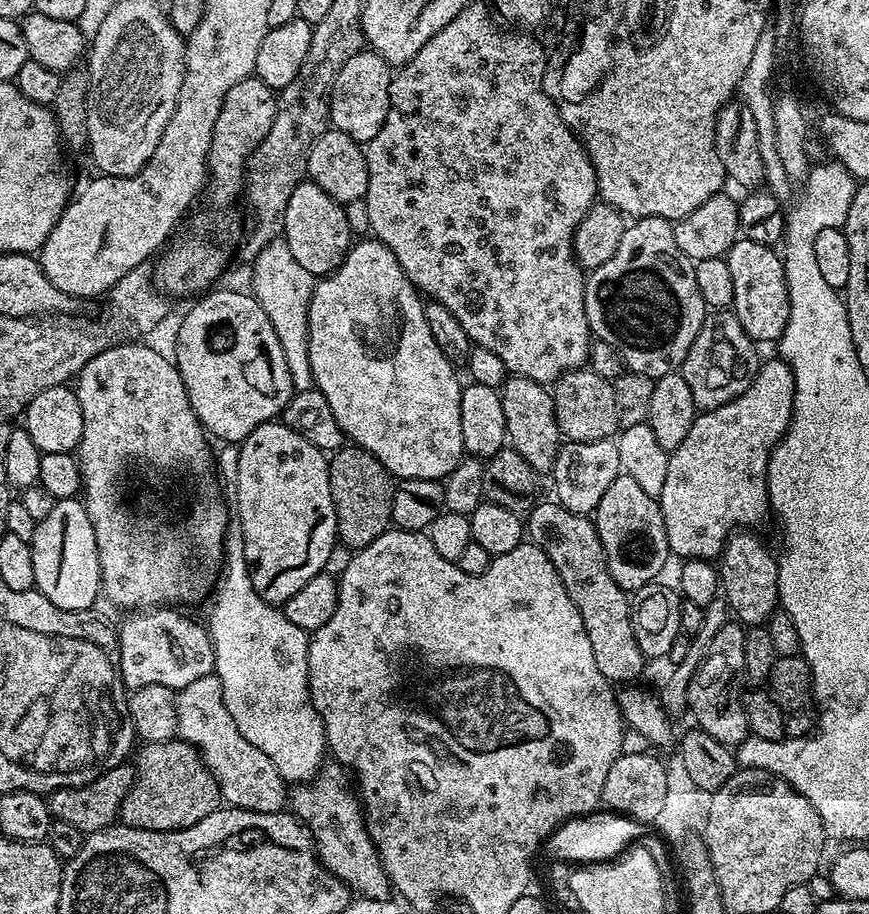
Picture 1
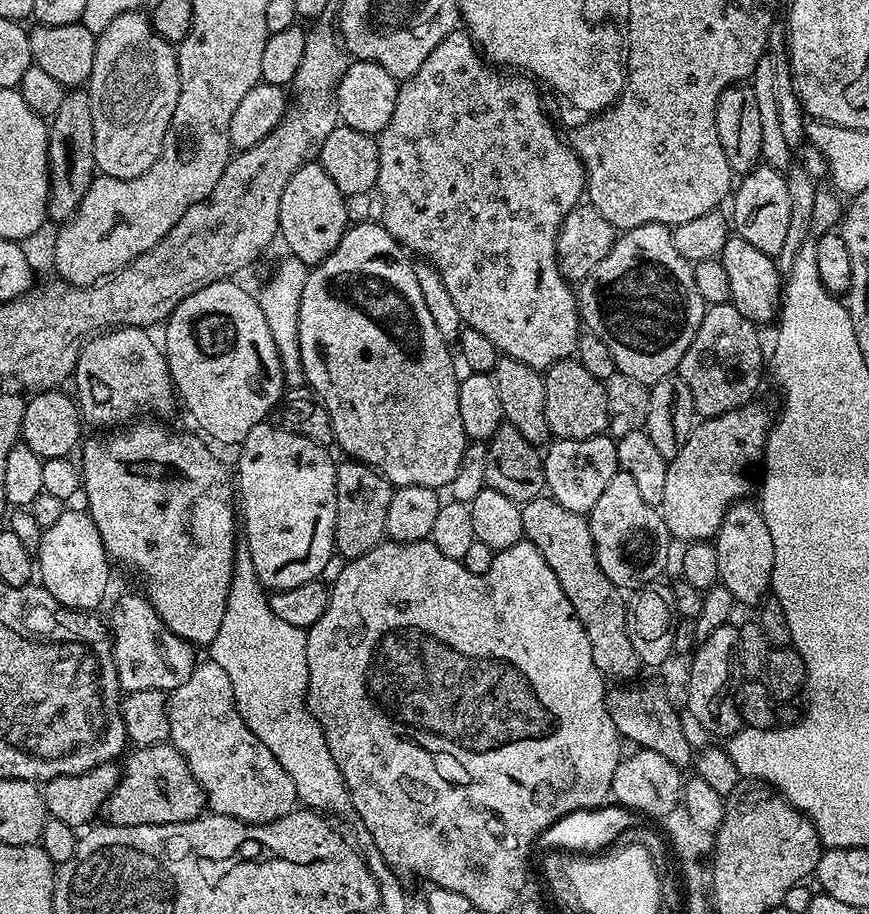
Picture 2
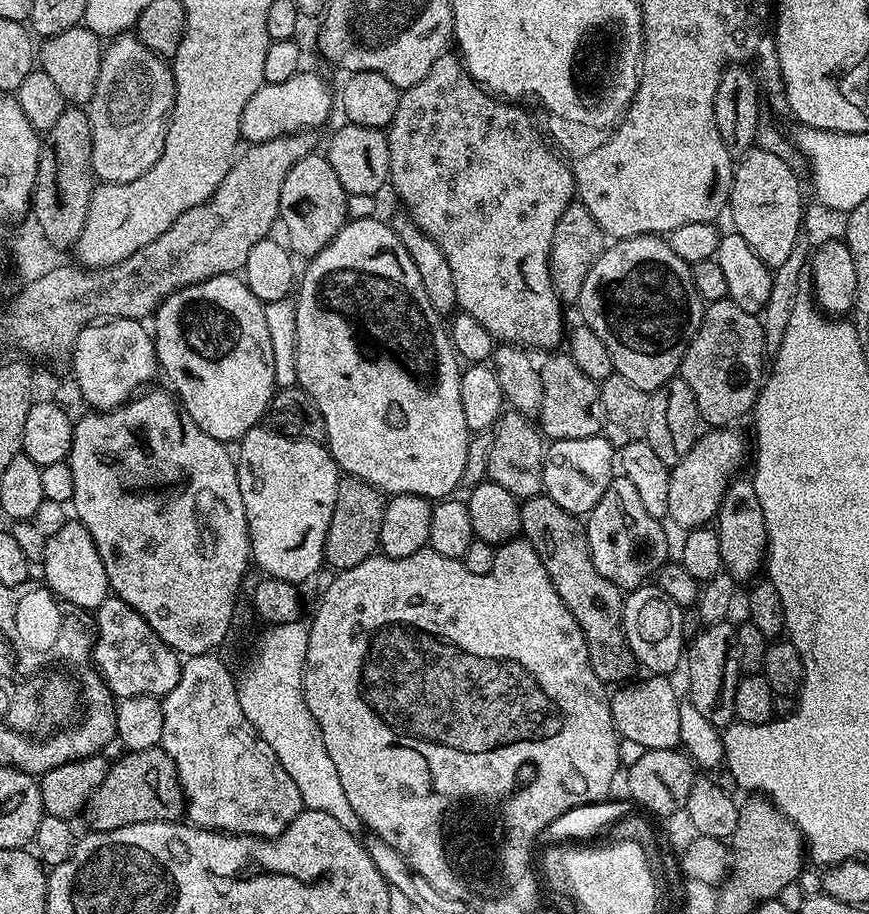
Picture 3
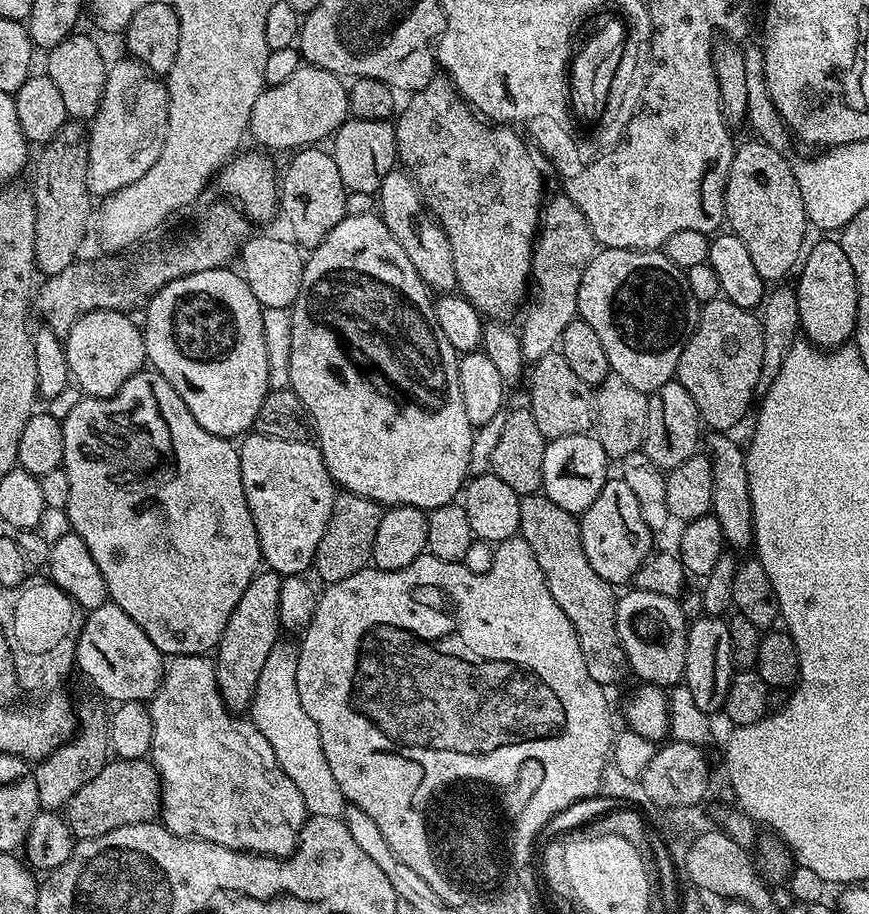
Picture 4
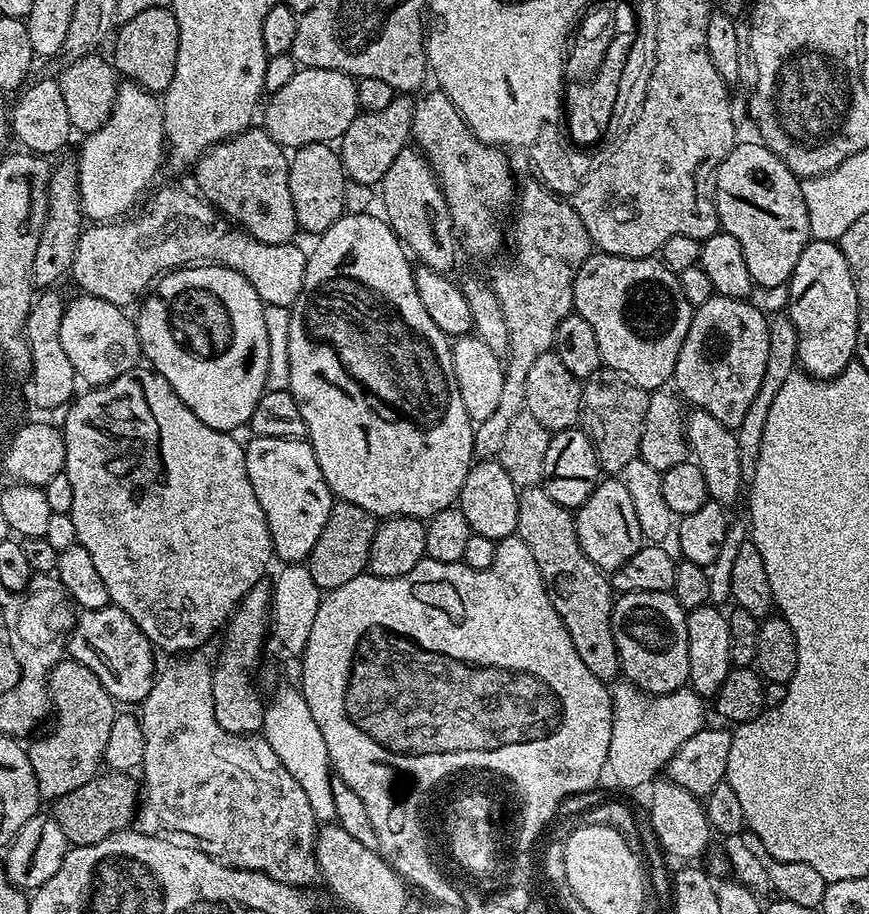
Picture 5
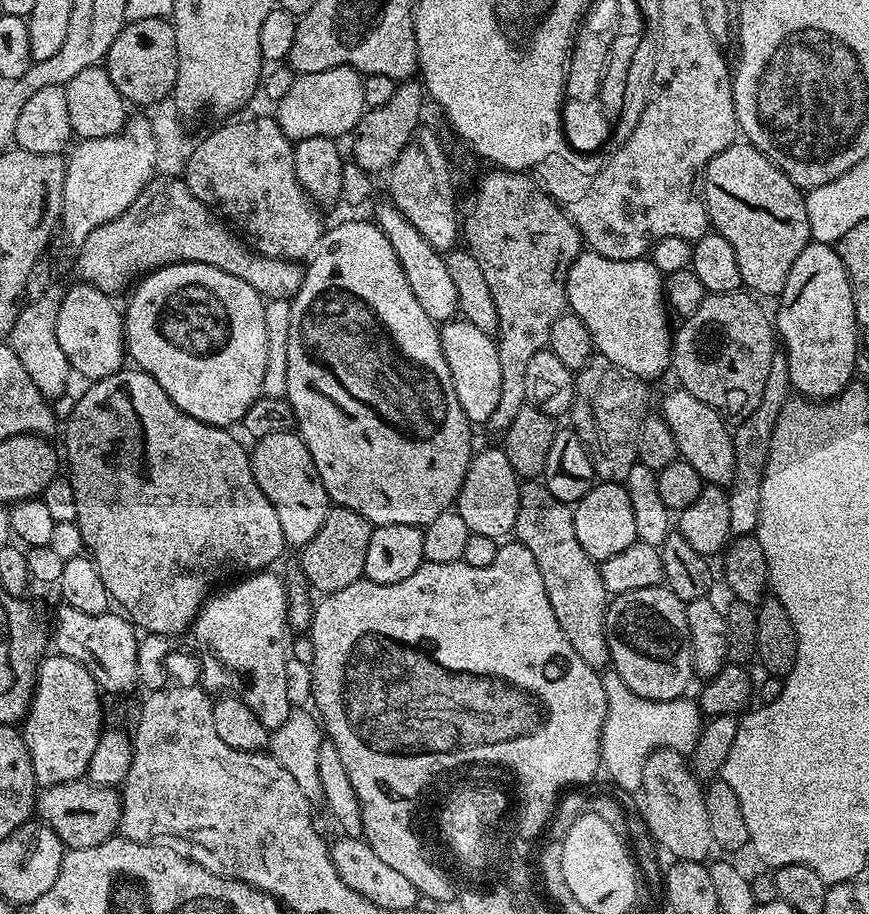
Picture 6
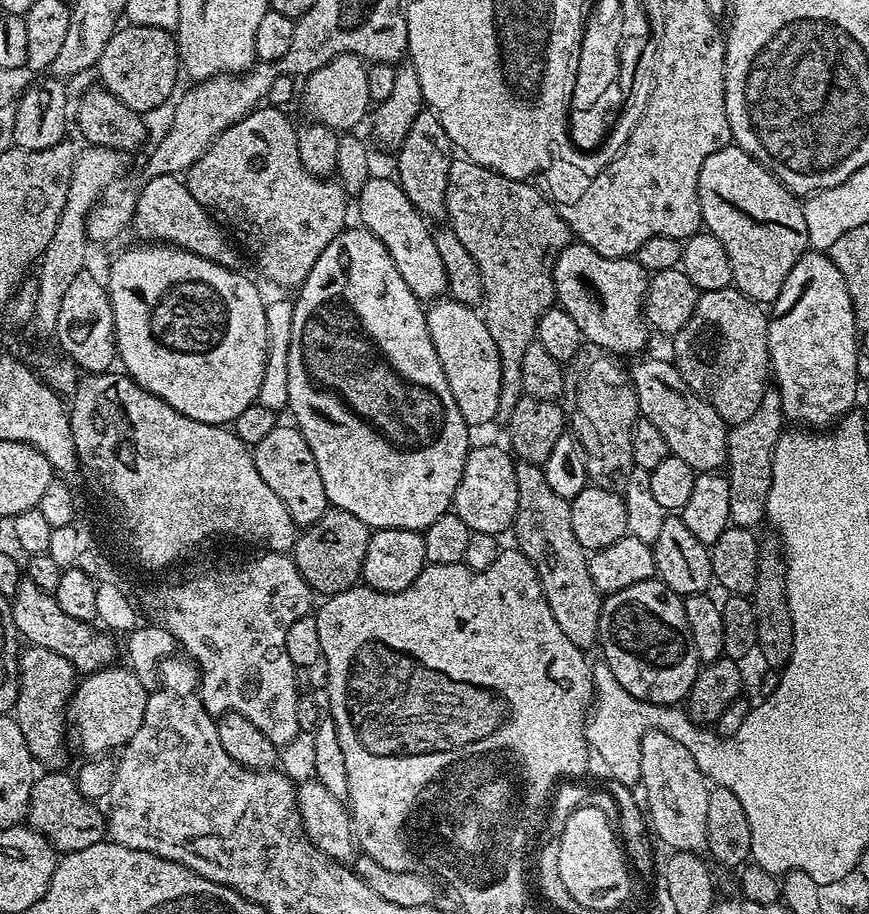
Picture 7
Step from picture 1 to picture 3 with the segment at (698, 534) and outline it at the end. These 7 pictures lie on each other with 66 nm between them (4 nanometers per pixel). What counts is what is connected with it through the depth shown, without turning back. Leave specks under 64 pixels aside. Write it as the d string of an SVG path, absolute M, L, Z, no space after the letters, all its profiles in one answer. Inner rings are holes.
M720 426L708 430L693 446L682 462L670 468L670 510L668 516L684 530L702 528L715 521L728 483L737 475L744 460L744 440L732 426Z

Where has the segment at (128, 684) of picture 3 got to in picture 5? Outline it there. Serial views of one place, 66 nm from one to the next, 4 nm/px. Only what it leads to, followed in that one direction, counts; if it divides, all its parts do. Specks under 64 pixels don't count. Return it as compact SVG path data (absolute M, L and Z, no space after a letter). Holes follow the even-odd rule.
M115 606L81 611L75 617L66 648L71 659L94 670L98 682L102 682L113 700L124 706L136 706L144 701L146 694L150 694L152 681L158 675L151 641L134 624L129 614Z

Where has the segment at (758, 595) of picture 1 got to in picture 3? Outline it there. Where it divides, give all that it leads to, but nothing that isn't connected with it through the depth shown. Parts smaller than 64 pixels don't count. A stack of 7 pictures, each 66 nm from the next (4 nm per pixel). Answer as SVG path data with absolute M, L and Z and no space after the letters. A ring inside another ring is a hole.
M733 478L728 483L728 489L722 498L714 521L718 534L718 547L721 548L724 559L724 568L736 582L748 579L751 581L757 575L755 572L759 568L761 571L768 550L766 518L762 518L762 505L758 502L758 494L754 490L751 479L740 479Z

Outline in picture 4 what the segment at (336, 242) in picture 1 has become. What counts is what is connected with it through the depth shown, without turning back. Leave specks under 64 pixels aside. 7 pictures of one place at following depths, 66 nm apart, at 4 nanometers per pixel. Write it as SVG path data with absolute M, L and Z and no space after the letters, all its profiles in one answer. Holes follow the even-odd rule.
M304 146L288 164L288 169L283 169L279 177L280 182L280 207L282 216L288 219L288 228L291 239L296 244L311 250L320 244L348 215L346 198L349 191L342 182L342 174L338 174L338 166L334 166L331 151L320 146Z

